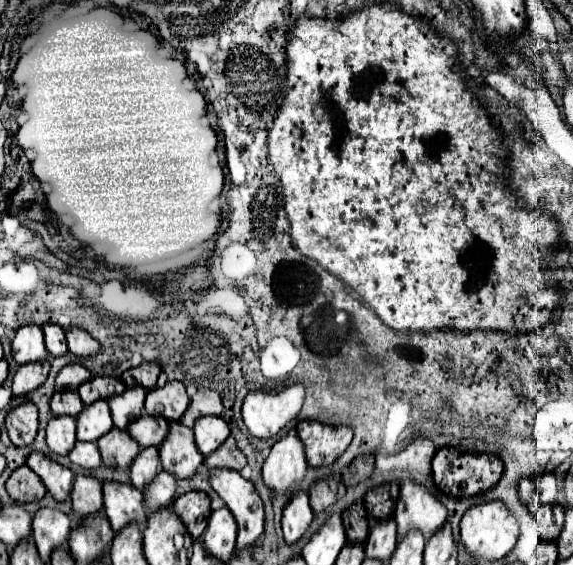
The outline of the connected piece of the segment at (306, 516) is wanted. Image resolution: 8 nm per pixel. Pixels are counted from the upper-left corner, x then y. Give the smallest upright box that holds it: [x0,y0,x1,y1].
[282,493,312,545]

